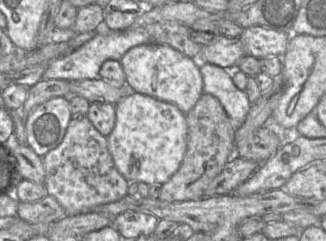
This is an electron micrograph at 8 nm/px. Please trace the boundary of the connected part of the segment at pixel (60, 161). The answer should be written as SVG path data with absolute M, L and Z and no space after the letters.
M87 116L73 117L62 142L43 158L44 186L63 207L67 216L89 213L93 208L119 201L128 195L129 181L116 168L103 136Z

